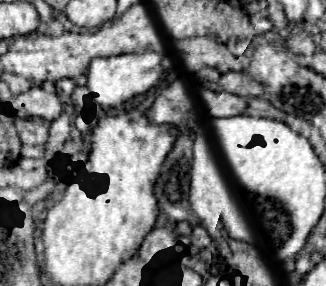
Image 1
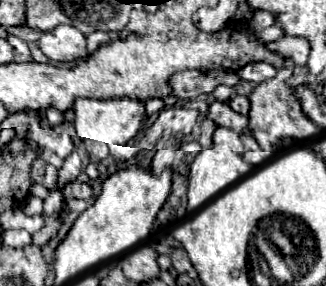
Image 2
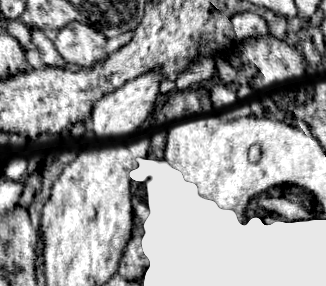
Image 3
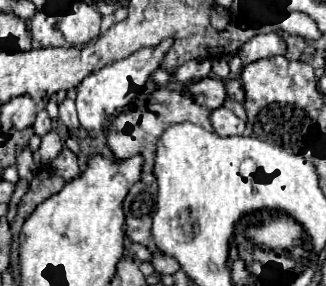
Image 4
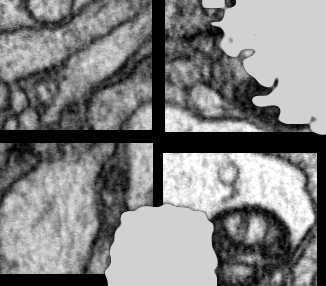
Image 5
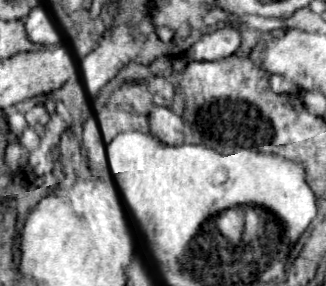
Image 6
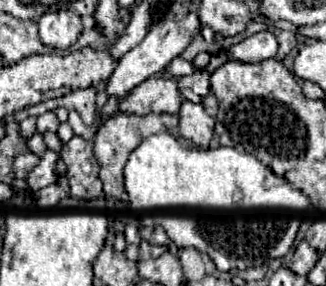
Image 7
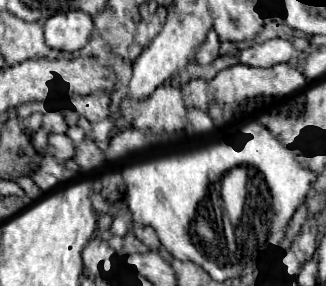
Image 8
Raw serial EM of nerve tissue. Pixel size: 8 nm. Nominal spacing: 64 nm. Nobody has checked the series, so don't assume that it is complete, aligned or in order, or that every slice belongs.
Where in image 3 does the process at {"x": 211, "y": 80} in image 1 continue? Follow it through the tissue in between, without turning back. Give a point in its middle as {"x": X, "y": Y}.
{"x": 226, "y": 71}

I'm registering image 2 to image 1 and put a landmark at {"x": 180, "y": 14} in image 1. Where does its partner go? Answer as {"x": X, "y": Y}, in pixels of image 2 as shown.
{"x": 193, "y": 46}

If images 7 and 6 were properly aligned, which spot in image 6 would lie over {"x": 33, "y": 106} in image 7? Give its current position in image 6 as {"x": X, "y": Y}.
{"x": 21, "y": 101}

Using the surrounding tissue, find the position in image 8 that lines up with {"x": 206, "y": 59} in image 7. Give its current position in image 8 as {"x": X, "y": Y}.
{"x": 210, "y": 62}

